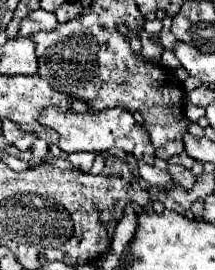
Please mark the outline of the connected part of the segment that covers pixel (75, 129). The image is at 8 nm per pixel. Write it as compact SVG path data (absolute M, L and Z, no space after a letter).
M48 107L44 109L44 113L40 113L40 123L60 133L58 147L64 153L78 153L78 151L100 153L100 151L118 147L126 153L132 153L136 159L142 159L144 163L154 165L154 147L150 143L146 129L140 123L136 123L130 111L122 107L104 109L100 113L70 113L70 111L60 111L56 107Z

